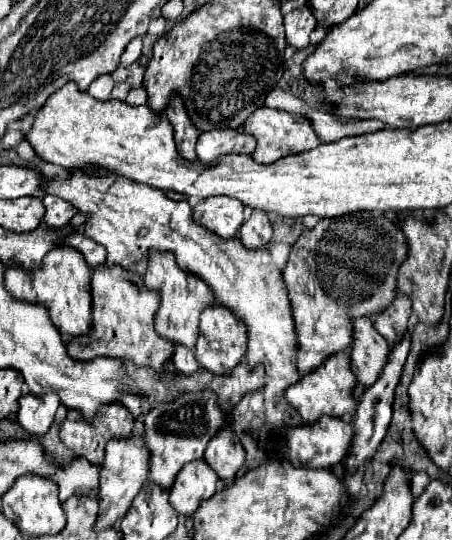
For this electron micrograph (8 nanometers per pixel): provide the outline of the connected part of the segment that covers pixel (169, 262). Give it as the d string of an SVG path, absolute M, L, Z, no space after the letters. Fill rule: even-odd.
M151 254L145 272L145 286L161 292L161 306L155 314L157 334L173 344L181 344L193 350L199 336L199 316L207 306L213 306L215 302L215 296L209 286L199 276L179 268L173 254Z

